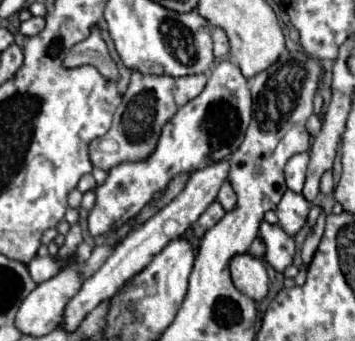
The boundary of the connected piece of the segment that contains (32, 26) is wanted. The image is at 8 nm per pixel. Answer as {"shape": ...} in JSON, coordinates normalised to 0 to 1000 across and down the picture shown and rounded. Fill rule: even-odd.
{"shape":[[[87,50],[82,62],[59,67],[59,97],[76,103],[76,109],[93,109],[93,103],[104,103],[104,97],[121,91],[121,73],[127,73],[121,50]]]}

